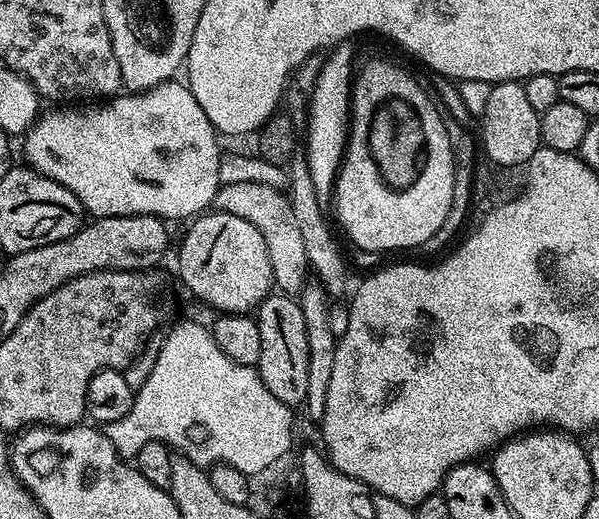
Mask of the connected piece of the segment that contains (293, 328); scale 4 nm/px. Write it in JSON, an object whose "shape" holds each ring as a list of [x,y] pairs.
{"shape":[[[271,294],[258,305],[256,319],[260,326],[260,362],[258,373],[274,397],[294,410],[305,405],[308,391],[308,339],[303,310],[293,295]]]}

